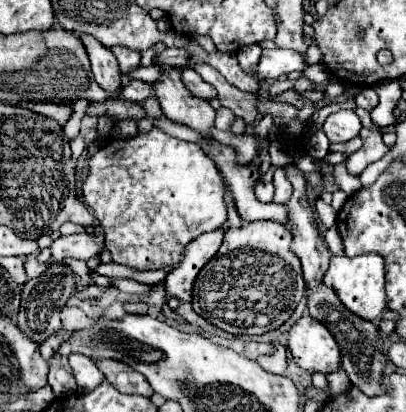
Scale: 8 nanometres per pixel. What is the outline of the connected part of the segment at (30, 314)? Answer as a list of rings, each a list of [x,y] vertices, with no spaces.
[[[51,261],[37,279],[29,279],[23,285],[21,309],[17,317],[17,327],[21,327],[21,333],[29,335],[29,339],[33,339],[33,343],[37,345],[41,345],[47,337],[55,335],[61,329],[59,313],[73,293],[75,293],[75,273],[65,263]]]

